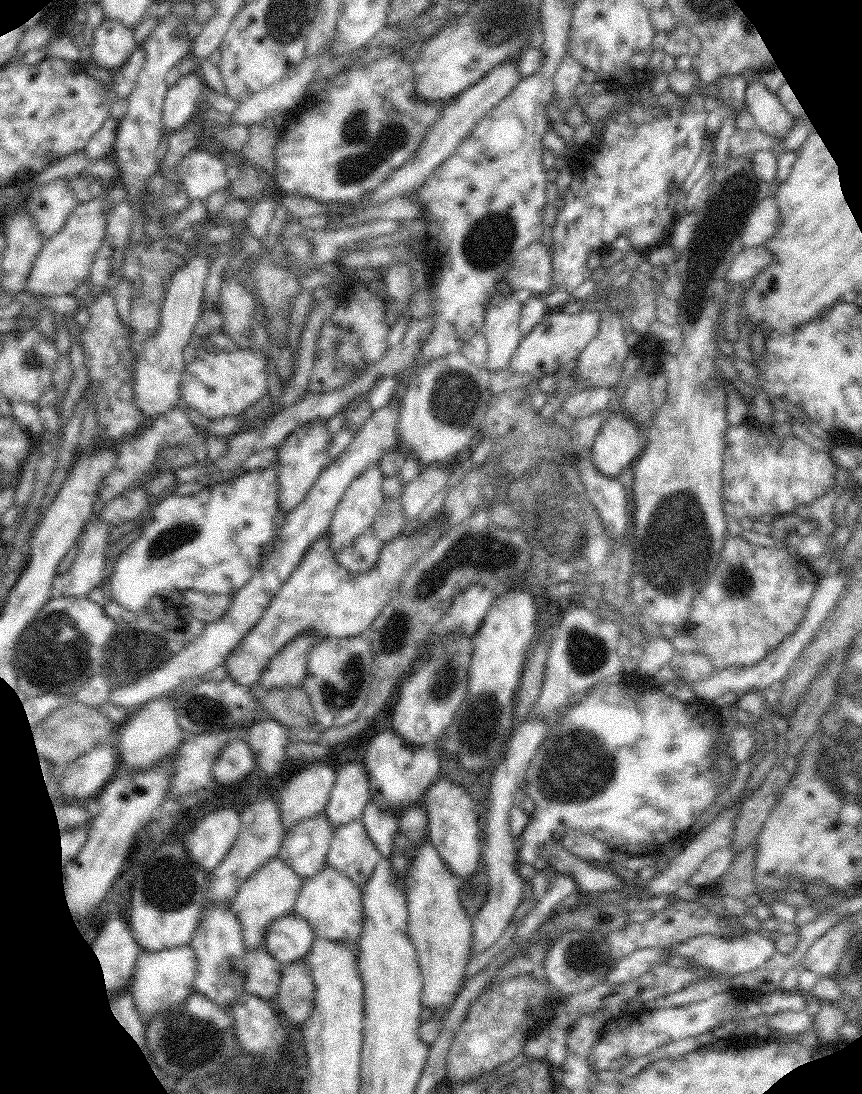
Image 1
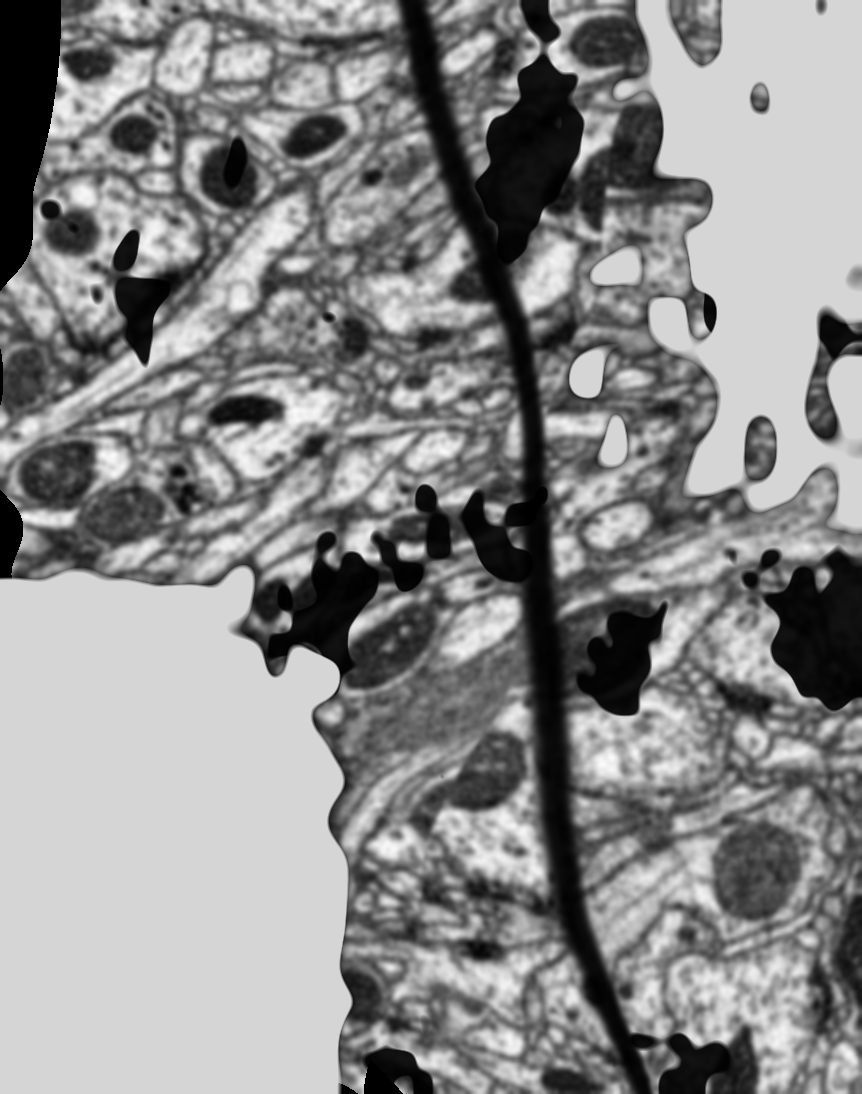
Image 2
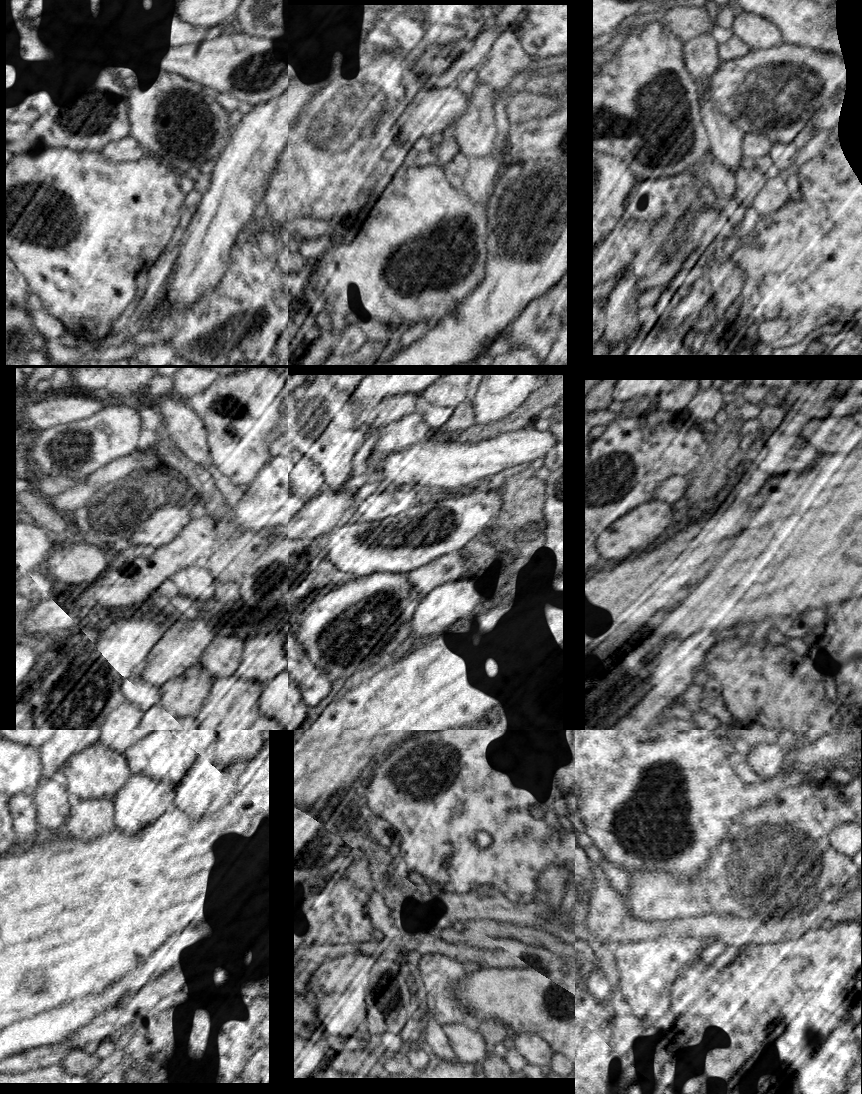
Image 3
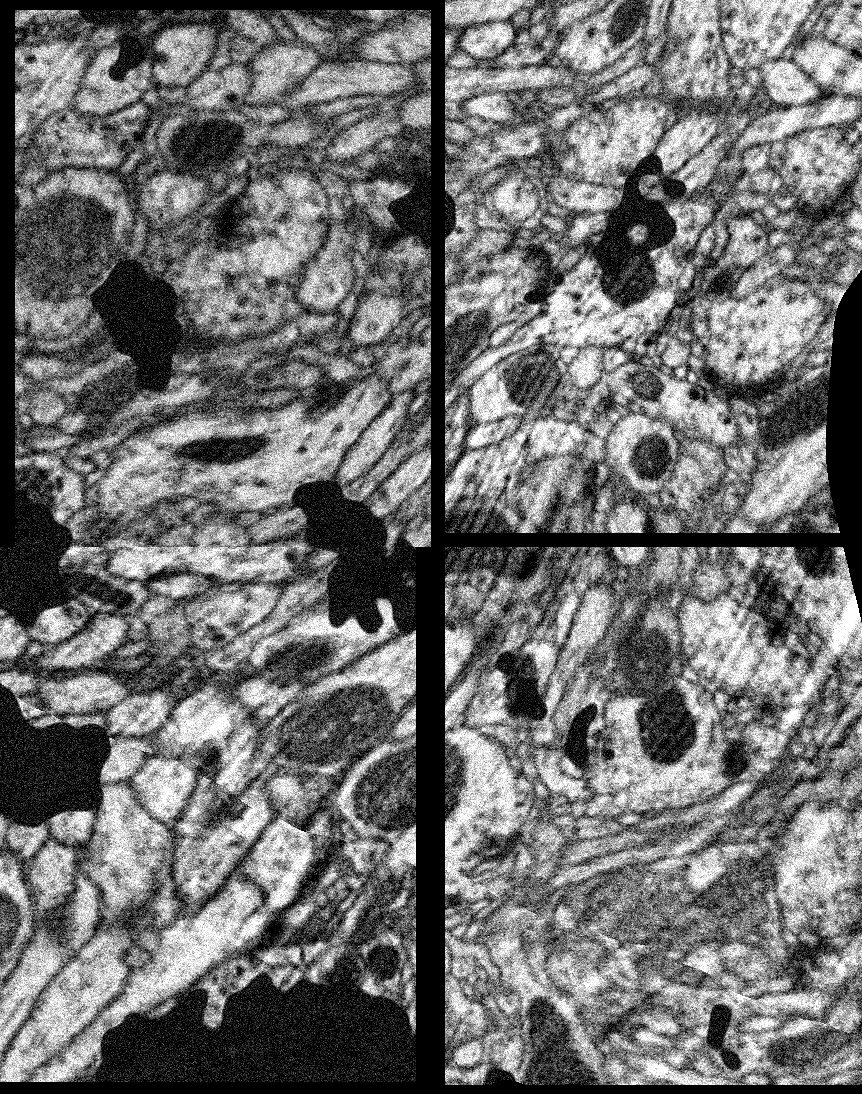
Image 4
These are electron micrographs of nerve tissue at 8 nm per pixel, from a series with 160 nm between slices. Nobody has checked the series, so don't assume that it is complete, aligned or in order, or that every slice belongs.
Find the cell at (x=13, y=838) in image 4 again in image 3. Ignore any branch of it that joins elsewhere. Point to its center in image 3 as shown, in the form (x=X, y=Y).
(x=52, y=801)

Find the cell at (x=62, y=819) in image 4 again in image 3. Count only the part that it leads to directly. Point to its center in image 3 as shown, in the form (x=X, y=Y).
(x=96, y=772)

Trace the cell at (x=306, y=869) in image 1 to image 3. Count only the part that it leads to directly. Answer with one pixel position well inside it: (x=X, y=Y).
(x=182, y=698)

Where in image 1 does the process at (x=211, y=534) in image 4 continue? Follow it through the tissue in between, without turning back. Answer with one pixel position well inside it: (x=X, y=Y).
(x=207, y=607)

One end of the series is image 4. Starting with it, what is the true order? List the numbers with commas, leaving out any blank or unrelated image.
4, 1, 2, 3

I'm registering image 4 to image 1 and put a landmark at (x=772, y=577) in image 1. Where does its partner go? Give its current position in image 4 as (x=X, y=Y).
(x=703, y=749)

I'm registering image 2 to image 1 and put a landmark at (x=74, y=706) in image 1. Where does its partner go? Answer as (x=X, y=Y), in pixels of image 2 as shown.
(x=45, y=528)

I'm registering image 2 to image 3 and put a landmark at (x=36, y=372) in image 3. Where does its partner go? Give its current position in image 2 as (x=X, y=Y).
(x=28, y=397)

